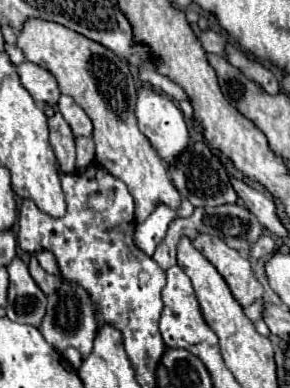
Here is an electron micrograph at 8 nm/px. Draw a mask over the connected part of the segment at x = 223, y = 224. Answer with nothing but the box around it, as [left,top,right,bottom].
[152,205,262,271]

